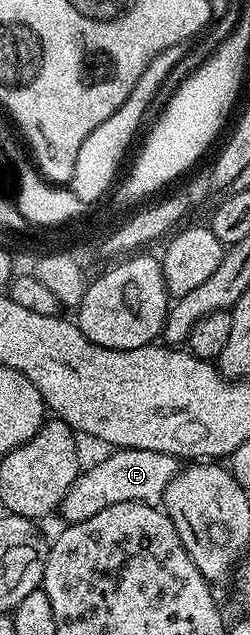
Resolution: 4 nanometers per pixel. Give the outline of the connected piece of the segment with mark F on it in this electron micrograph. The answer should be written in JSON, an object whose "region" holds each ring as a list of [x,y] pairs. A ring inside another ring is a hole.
{"region":[[[118,448],[108,453],[98,464],[84,469],[75,478],[71,490],[63,498],[59,509],[62,521],[78,524],[99,510],[107,510],[107,506],[115,506],[119,502],[139,502],[140,504],[160,505],[164,498],[167,484],[179,471],[178,457],[159,454],[155,450],[135,450],[134,448]]]}

